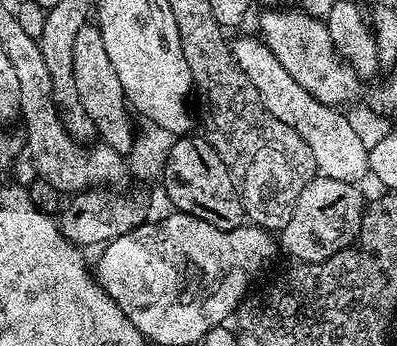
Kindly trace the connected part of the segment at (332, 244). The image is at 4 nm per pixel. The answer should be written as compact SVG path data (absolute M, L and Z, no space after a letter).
M324 174L313 177L295 201L290 222L279 232L281 250L292 255L293 260L316 264L347 249L360 232L361 215L366 208L366 197L359 189L353 182L330 179Z

